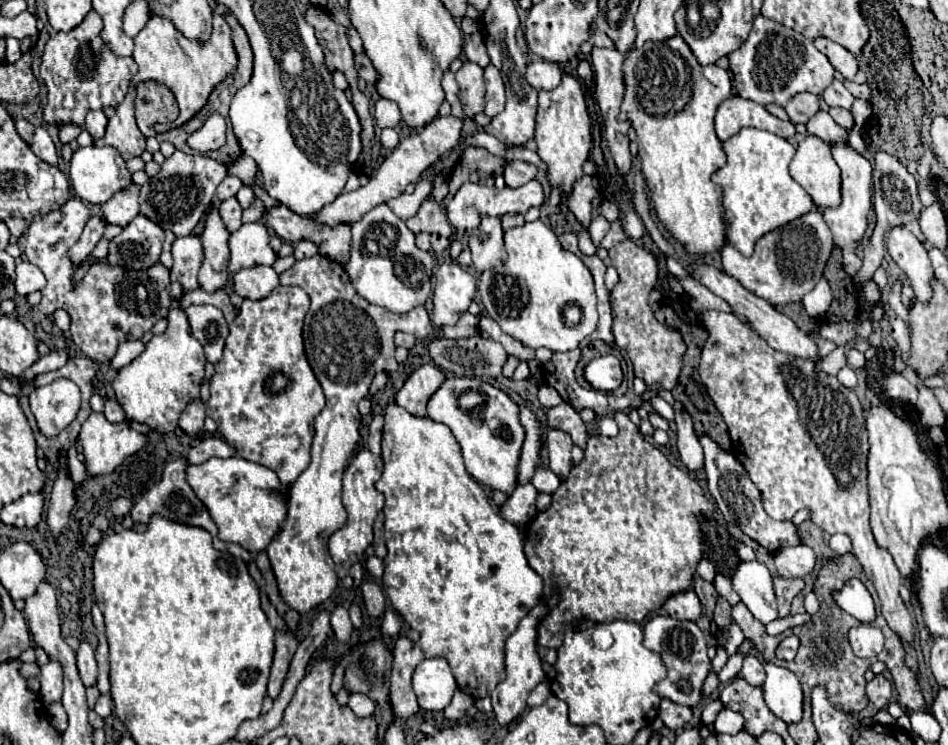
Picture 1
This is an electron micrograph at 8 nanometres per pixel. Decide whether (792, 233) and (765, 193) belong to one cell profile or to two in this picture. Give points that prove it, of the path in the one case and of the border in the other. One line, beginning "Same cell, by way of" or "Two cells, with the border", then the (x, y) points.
Two cells, with the border (755, 249), (756, 243), (766, 233), (770, 233), (774, 229), (779, 229), (799, 219), (802, 215), (810, 213), (815, 208)

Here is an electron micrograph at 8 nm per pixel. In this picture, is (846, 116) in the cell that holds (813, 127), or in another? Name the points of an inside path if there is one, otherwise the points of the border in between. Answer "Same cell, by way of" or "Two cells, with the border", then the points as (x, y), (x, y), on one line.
Two cells, with the border (827, 109), (827, 112), (832, 116), (832, 119), (834, 119), (834, 121), (838, 125), (840, 125), (840, 127), (849, 130)

